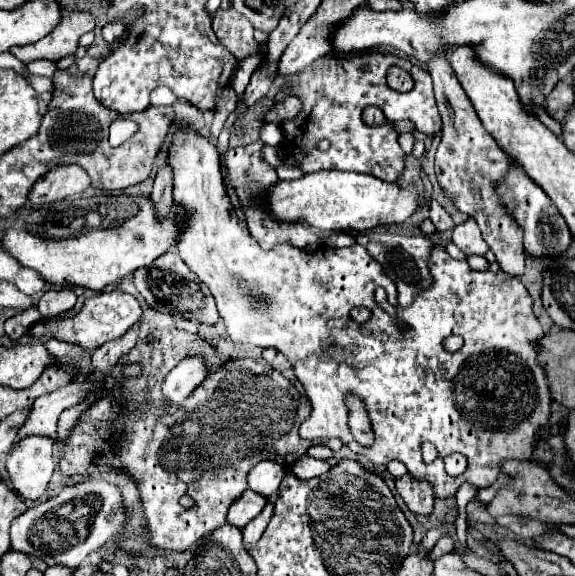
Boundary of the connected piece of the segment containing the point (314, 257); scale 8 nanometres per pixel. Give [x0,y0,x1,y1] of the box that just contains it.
[169,130,551,498]

